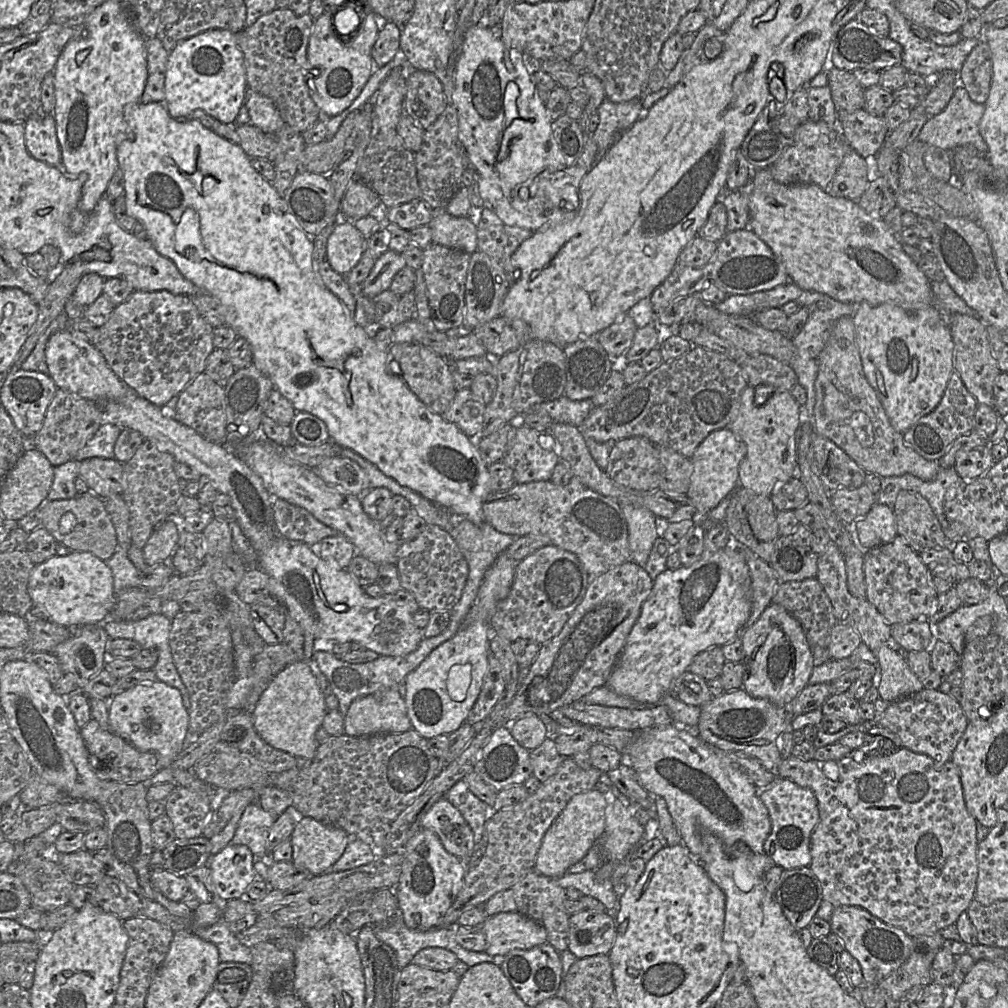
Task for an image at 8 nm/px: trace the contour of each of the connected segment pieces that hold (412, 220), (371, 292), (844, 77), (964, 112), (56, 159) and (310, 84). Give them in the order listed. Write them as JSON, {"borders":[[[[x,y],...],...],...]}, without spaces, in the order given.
{"borders":[[[[422,199],[412,200],[386,209],[386,221],[393,222],[405,230],[428,225],[432,216],[433,210]]],[[[387,250],[375,260],[368,277],[361,284],[362,293],[373,298],[377,294],[388,290],[396,273],[406,266],[401,253]]],[[[832,68],[828,73],[828,86],[837,114],[864,109],[865,89],[852,71]]],[[[959,85],[955,88],[946,108],[941,113],[928,119],[921,129],[917,140],[926,145],[950,152],[956,147],[972,145],[980,155],[986,155],[987,158],[988,146],[979,132],[979,125],[984,111],[984,104],[973,102],[963,85]]],[[[53,114],[44,118],[29,117],[24,122],[25,145],[29,154],[51,166],[61,167],[61,148]]],[[[367,6],[364,9],[364,13],[366,14],[366,18],[362,22],[362,25],[359,16],[360,27],[357,26],[357,29],[359,29],[357,31],[353,30],[352,33],[348,34],[337,30],[335,25],[335,13],[323,13],[313,22],[307,49],[308,64],[305,69],[309,71],[310,69],[316,68],[319,70],[319,75],[310,75],[308,78],[306,77],[306,85],[311,99],[321,111],[323,117],[332,117],[347,109],[361,93],[371,74],[375,70],[375,63],[371,56],[371,50],[378,36],[379,30],[375,21],[375,13],[371,11],[370,6]]]]}

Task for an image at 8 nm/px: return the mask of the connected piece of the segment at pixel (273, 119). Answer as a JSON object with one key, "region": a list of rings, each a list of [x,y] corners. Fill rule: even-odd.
{"region":[[[247,88],[244,105],[250,123],[266,134],[275,134],[285,124],[274,102],[251,88]]]}

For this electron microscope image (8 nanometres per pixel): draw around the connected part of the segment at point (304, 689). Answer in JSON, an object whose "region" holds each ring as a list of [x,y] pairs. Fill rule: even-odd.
{"region":[[[293,662],[279,672],[252,709],[254,728],[270,746],[294,757],[312,760],[318,744],[316,732],[326,713],[325,696],[320,690],[310,662]]]}

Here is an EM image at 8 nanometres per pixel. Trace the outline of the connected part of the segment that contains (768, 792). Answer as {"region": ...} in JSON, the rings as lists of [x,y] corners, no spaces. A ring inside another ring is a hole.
{"region":[[[777,777],[759,793],[759,797],[771,821],[771,832],[763,844],[766,854],[785,870],[809,866],[811,834],[819,821],[818,803],[813,792],[789,779]]]}

